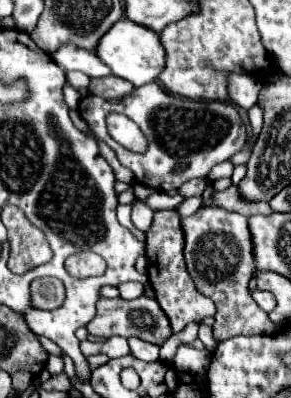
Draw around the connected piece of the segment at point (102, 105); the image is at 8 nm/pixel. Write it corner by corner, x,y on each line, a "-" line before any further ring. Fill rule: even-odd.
157,82
145,84
121,100
105,100
101,96
85,96
79,102
79,114
87,122
89,130
103,140
119,158
123,166
133,170
137,182
145,182
157,190
175,190
191,178
205,178
211,168
219,162
229,160
233,154
241,152
245,146
245,126
241,116
237,114
233,104
227,102
205,102
205,100
183,100
173,94
167,94
-
119,112
127,114
139,128
147,134
151,148
145,154
131,154
123,150
123,146
115,142
105,126
105,114
-
179,162
187,162
189,166
183,172
173,172

